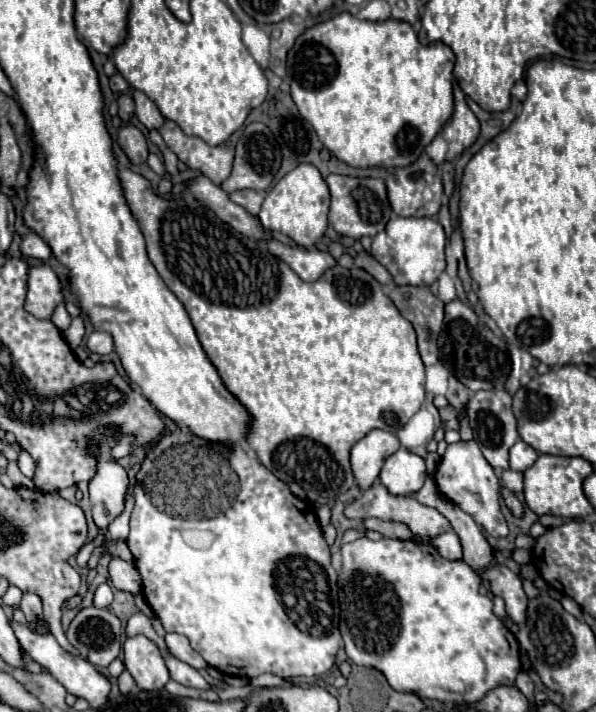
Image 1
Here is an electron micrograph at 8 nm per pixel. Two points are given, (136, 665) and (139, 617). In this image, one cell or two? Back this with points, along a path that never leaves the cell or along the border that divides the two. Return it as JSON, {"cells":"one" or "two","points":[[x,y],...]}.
{"cells":"two","points":[[124,637],[130,638],[130,636],[136,636],[136,634],[143,634],[143,636],[147,636],[149,640],[155,642],[164,655]]}

